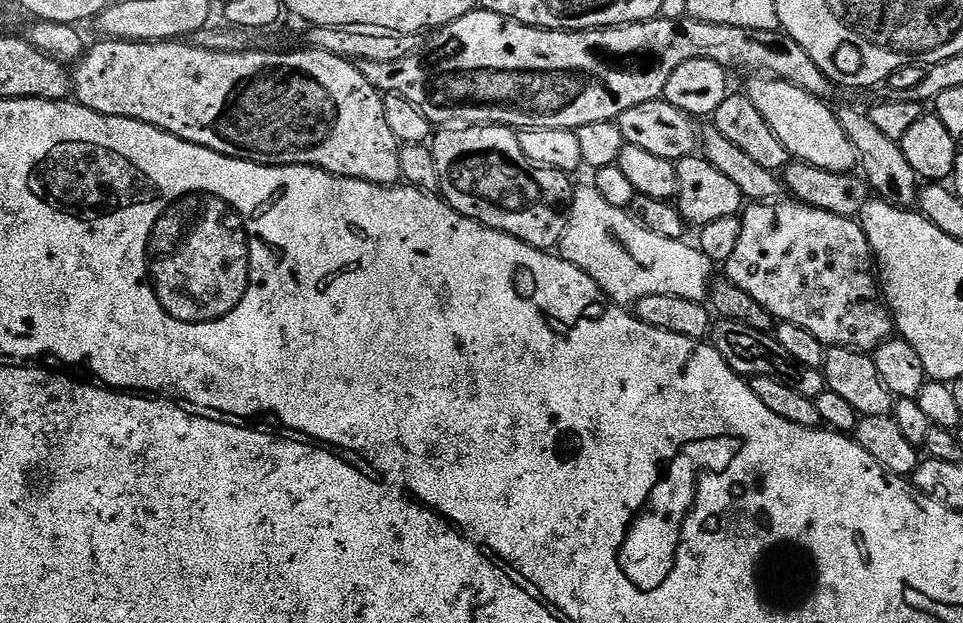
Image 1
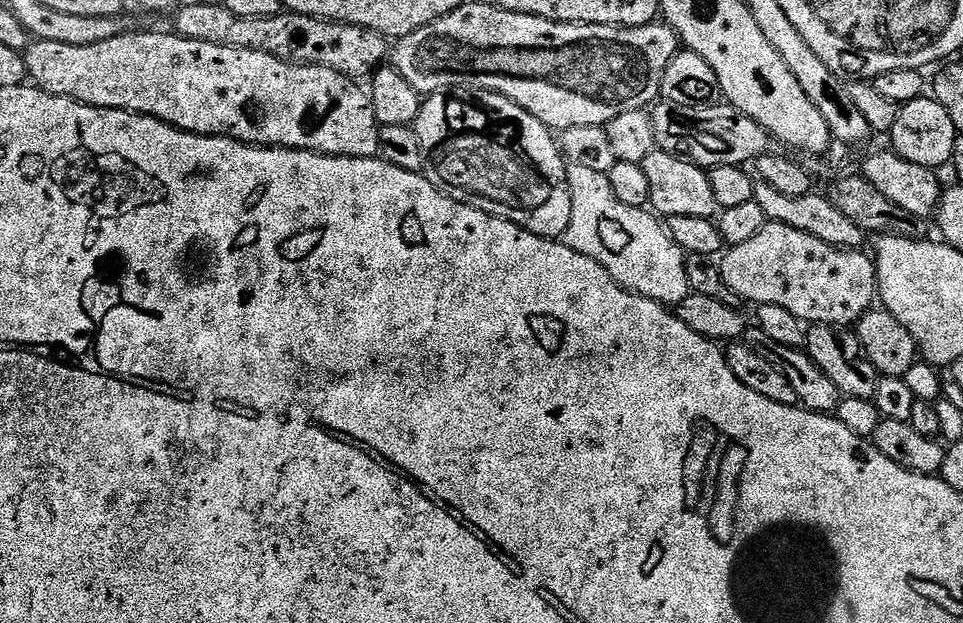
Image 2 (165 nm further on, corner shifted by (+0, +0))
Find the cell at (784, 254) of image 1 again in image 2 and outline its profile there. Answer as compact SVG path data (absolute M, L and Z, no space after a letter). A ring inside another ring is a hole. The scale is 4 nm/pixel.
M769 222L762 226L762 230L758 230L758 234L754 234L754 238L731 245L719 257L718 267L724 284L730 286L730 290L741 301L753 300L756 306L783 306L790 310L790 314L794 314L794 318L804 321L808 326L829 324L835 328L851 329L865 313L873 311L878 300L876 266L873 257L866 253L855 248L835 248L822 242L822 238L814 238L814 234L794 230L794 226Z

